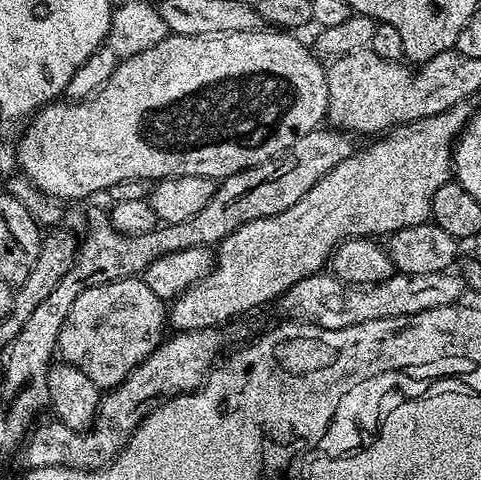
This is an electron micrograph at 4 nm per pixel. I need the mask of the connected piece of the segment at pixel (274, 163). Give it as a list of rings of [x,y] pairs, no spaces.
[[[320,126],[305,134],[305,138],[297,138],[297,142],[279,156],[227,177],[216,187],[213,198],[209,198],[211,220],[199,224],[201,236],[205,236],[201,240],[208,246],[218,246],[227,235],[245,223],[289,210],[289,206],[302,198],[318,180],[325,178],[333,166],[351,156],[353,145],[350,138],[346,131]]]

